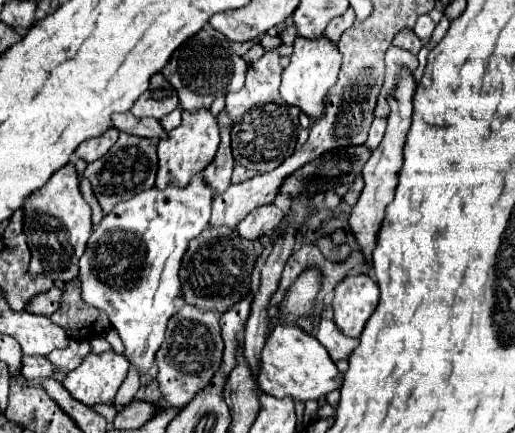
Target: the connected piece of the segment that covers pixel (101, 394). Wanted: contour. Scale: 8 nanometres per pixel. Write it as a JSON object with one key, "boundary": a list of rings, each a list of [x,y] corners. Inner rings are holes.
{"boundary":[[[88,354],[84,362],[66,374],[64,388],[72,398],[86,406],[114,404],[114,396],[128,374],[128,362],[122,354]]]}

